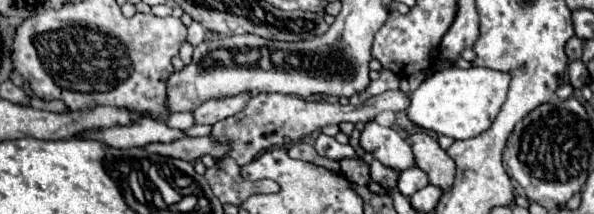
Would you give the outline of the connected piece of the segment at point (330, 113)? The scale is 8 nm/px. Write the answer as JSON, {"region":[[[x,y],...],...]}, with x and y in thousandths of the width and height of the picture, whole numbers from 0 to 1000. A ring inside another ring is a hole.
{"region":[[[650,425],[643,444],[623,453],[606,491],[559,491],[552,472],[512,472],[498,444],[475,444],[475,435],[434,435],[421,463],[414,509],[394,547],[384,547],[377,565],[360,575],[354,640],[394,640],[394,734],[401,771],[421,762],[428,734],[434,734],[444,696],[455,696],[461,678],[488,678],[505,659],[512,631],[522,631],[532,603],[542,603],[549,584],[569,584],[579,565],[593,575],[616,575],[626,565],[640,519],[684,519],[684,491],[690,491],[690,463],[677,425]]]}

